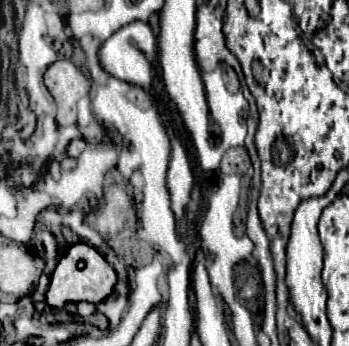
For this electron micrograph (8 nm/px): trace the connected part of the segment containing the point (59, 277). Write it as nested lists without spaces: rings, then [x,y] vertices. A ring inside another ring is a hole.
[[[76,244],[72,246],[58,262],[52,278],[50,288],[46,292],[46,302],[52,308],[62,308],[66,302],[92,302],[98,304],[106,300],[116,286],[116,272],[114,268],[88,244]],[[80,264],[80,268],[78,268]]]

